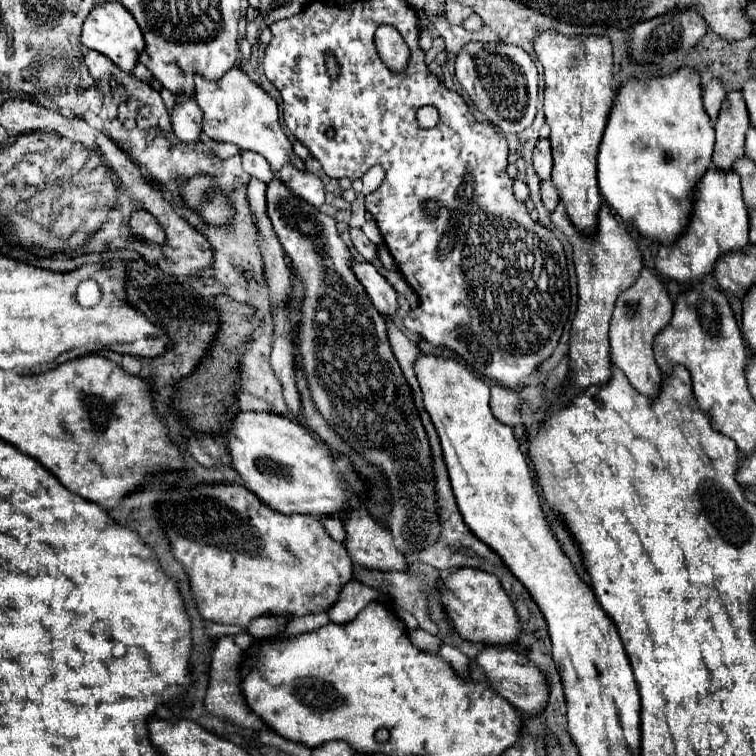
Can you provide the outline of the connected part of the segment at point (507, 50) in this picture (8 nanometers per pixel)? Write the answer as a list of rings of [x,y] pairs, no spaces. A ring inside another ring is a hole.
[[[469,43],[457,53],[455,77],[469,95],[471,103],[483,117],[497,127],[503,135],[521,135],[531,127],[535,119],[537,105],[537,81],[539,73],[521,47],[513,45],[489,45],[489,43]]]

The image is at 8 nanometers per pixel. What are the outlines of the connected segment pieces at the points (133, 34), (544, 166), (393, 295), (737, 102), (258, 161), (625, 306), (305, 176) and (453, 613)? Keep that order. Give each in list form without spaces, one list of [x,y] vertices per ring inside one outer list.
[[[109,1],[109,3],[99,3],[87,17],[83,33],[81,33],[81,43],[87,49],[99,51],[105,57],[109,57],[123,73],[133,73],[133,67],[139,63],[139,55],[145,49],[143,33],[133,19],[133,15],[119,3],[119,1]]]
[[[539,141],[533,151],[533,169],[541,181],[551,177],[551,165],[553,165],[553,159],[551,159],[549,141]]]
[[[353,261],[353,271],[357,273],[357,279],[361,279],[365,291],[369,293],[379,313],[387,319],[393,319],[399,309],[399,301],[397,291],[391,287],[391,283],[381,273],[377,273],[377,269],[367,261]]]
[[[729,93],[715,121],[715,151],[711,161],[715,169],[729,171],[737,159],[743,159],[745,133],[749,127],[751,123],[741,93]]]
[[[241,151],[241,155],[243,155],[243,169],[245,169],[251,177],[255,177],[255,179],[259,179],[259,181],[263,181],[263,183],[273,181],[275,173],[273,173],[273,169],[269,169],[269,163],[267,163],[261,155],[257,155],[257,153],[253,153],[253,151],[249,151],[249,153]]]
[[[643,269],[639,279],[635,281],[633,287],[625,289],[617,303],[615,303],[615,311],[611,317],[611,331],[609,331],[609,341],[611,341],[611,363],[621,369],[629,383],[643,393],[645,397],[657,397],[663,385],[663,377],[661,371],[655,363],[653,357],[653,341],[657,337],[657,333],[661,333],[673,315],[673,303],[661,283],[661,279],[657,275],[653,275],[649,269]]]
[[[285,165],[285,169],[281,169],[277,173],[277,177],[281,179],[283,185],[287,185],[297,197],[307,201],[309,205],[319,209],[325,203],[323,183],[313,173],[309,173],[309,171],[301,173],[299,169],[293,169],[293,165]]]
[[[459,567],[447,577],[441,577],[437,583],[437,601],[441,601],[451,629],[457,631],[461,639],[479,641],[485,645],[509,645],[521,631],[509,597],[501,591],[497,577],[487,571]]]

